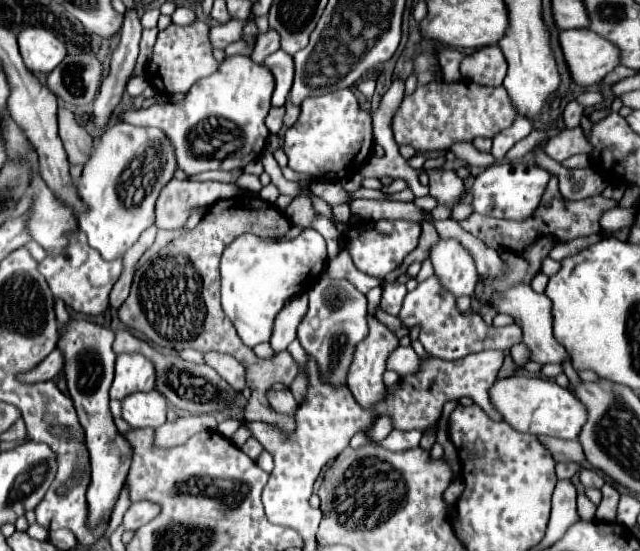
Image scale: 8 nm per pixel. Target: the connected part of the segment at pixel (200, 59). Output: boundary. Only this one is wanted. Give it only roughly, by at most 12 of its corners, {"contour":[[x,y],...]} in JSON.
{"contour":[[203,21],[159,31],[149,81],[187,93],[219,63]]}

